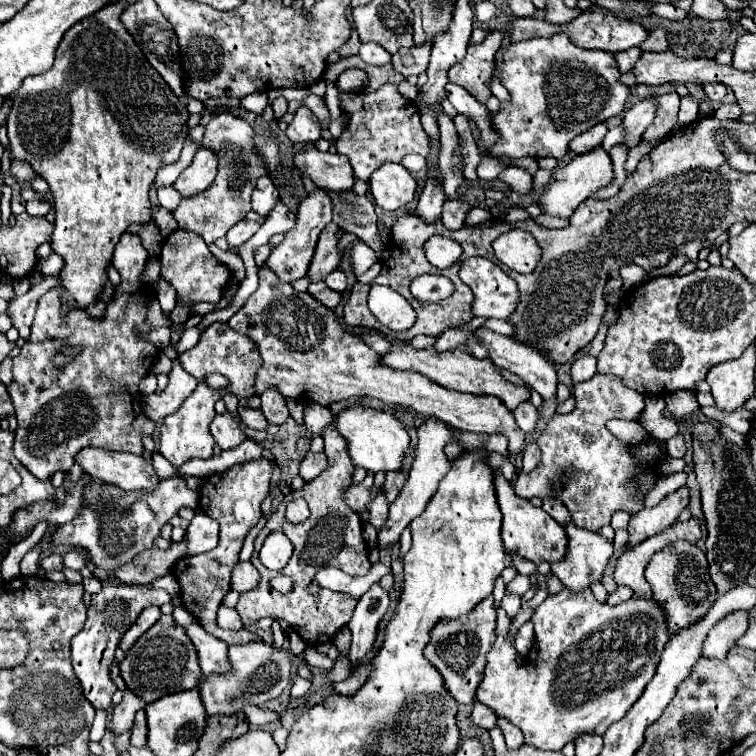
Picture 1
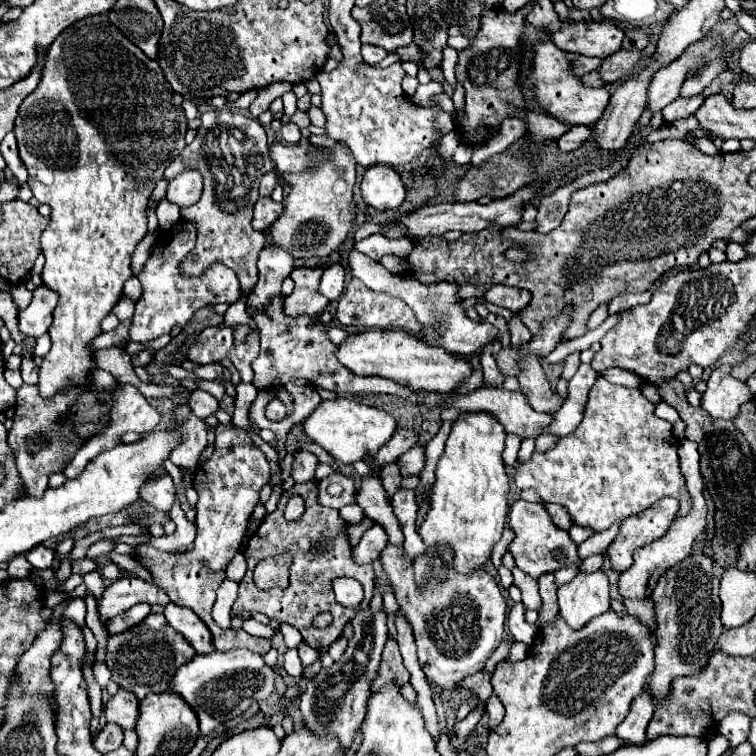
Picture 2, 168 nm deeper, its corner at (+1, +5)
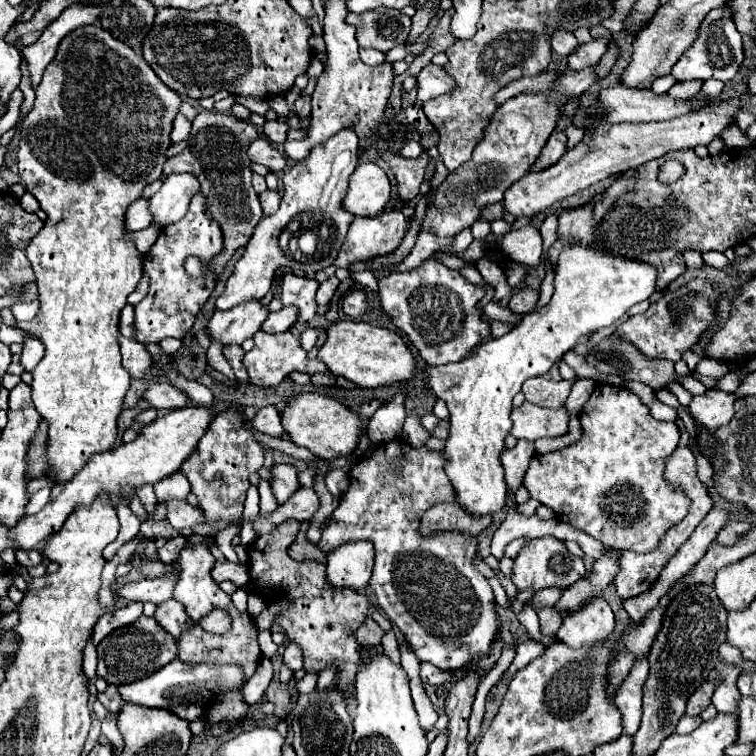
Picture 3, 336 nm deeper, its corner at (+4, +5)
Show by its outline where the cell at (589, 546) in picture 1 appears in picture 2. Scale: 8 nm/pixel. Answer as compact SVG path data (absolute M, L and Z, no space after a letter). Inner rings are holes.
M597 571L591 575L577 573L573 581L557 589L559 613L571 629L585 627L593 617L609 611L609 579Z

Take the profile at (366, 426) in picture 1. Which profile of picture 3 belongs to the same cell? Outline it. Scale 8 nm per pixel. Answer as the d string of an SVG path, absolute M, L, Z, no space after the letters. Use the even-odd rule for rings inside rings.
M302 393L288 401L288 407L282 411L282 425L290 433L292 443L310 449L320 459L338 459L350 455L360 441L360 435L368 433L368 421L362 419L356 411L348 409L332 397L318 393Z

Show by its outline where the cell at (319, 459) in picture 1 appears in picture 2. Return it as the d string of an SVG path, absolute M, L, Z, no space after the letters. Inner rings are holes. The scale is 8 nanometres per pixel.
M297 451L291 467L291 477L295 483L307 483L313 479L319 459L309 451Z

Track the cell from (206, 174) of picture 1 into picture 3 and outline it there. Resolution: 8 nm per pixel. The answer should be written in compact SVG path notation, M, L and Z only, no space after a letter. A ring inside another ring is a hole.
M190 173L168 175L162 189L150 199L150 211L154 213L154 221L170 225L182 219L188 211L190 199L198 193L198 189L200 183Z

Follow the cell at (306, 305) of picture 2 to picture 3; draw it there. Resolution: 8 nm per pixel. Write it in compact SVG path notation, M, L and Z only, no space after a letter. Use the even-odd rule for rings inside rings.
M282 307L280 311L270 313L260 329L266 333L282 333L288 331L296 323L296 319L298 319L298 307Z

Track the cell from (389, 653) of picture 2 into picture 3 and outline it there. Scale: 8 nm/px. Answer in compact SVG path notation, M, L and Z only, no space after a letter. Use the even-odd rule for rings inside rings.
M386 631L380 645L382 645L384 653L386 653L394 663L400 663L400 649L398 649L398 641L396 641L394 631Z

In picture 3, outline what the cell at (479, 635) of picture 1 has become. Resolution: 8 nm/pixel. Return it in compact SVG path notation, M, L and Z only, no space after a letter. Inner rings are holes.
M394 439L394 441L390 441L390 443L384 443L384 445L376 447L376 449L372 451L372 455L360 459L360 461L352 467L352 471L350 471L350 489L342 495L340 505L334 509L332 521L330 521L330 525L322 531L322 539L320 539L318 545L320 545L326 553L330 553L332 549L336 549L336 547L340 547L340 545L344 545L344 543L348 543L348 541L354 541L354 539L370 539L370 541L374 543L374 549L376 549L374 577L370 579L370 587L372 587L372 591L374 591L374 595L376 595L376 601L378 601L380 609L388 615L388 619L390 619L392 623L396 623L396 627L402 631L402 635L406 637L408 645L412 647L412 651L416 653L416 657L418 657L420 661L432 663L432 665L436 665L436 667L442 669L442 671L456 671L456 669L462 669L462 667L470 665L472 661L476 661L476 659L480 659L480 657L484 657L484 655L488 653L488 649L492 647L494 637L496 637L496 633L498 633L498 617L496 617L494 591L492 591L488 579L472 567L472 557L476 555L476 537L464 537L464 535L460 535L460 533L436 533L436 535L432 535L432 537L422 537L422 535L418 533L420 517L422 517L422 513L424 513L428 507L432 507L432 505L438 503L438 501L448 501L448 503L454 501L454 489L450 487L450 481L448 481L442 465L444 465L444 459L440 457L438 451L428 451L426 447L414 449L414 447L410 447L404 439Z

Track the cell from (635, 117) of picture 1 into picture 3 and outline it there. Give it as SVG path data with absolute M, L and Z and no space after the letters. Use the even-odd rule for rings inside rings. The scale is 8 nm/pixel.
M724 5L724 7L712 9L704 17L704 21L700 25L700 31L698 31L698 39L692 43L690 49L684 51L684 55L672 67L672 77L678 83L692 81L692 79L700 79L700 81L706 81L706 79L730 81L738 73L738 67L740 67L742 59L744 59L744 53L742 53L742 35L734 27L730 7Z

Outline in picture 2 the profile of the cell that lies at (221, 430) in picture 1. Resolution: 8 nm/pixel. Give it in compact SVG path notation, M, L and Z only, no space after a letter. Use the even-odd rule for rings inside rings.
M195 389L189 395L189 409L193 411L193 415L205 419L205 417L213 415L219 409L219 401L211 393L201 391L201 389Z

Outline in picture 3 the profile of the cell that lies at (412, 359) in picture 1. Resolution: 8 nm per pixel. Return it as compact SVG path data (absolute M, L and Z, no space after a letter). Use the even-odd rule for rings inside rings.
M336 321L328 327L328 339L318 349L318 359L326 363L332 375L342 375L358 387L376 389L412 381L416 375L416 359L404 339L384 327L364 321Z

